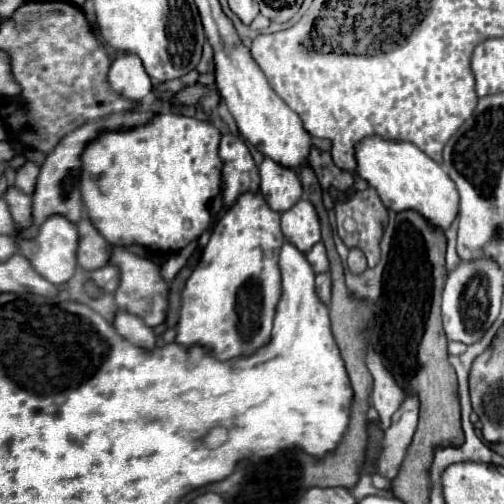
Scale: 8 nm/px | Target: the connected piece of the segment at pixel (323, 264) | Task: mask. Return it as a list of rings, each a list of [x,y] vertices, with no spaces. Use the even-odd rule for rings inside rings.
[[[319,241],[307,255],[307,261],[311,263],[315,273],[325,273],[329,271],[329,261],[327,261],[327,253],[325,253],[325,245]]]

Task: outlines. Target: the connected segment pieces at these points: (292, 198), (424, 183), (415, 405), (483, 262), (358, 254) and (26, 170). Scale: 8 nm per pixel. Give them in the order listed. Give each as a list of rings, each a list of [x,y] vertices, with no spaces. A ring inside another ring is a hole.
[[[269,157],[259,165],[261,171],[261,193],[269,207],[283,213],[301,199],[301,181],[295,169],[283,167]]]
[[[367,137],[357,145],[357,175],[377,189],[383,205],[393,211],[413,209],[435,229],[447,231],[459,211],[459,193],[451,177],[413,143],[397,143],[381,137]]]
[[[409,395],[395,411],[393,423],[383,437],[383,451],[379,457],[379,473],[383,477],[393,479],[397,475],[405,451],[415,435],[417,417],[419,417],[419,399],[415,395]]]
[[[475,259],[461,261],[453,273],[447,277],[447,285],[443,289],[443,329],[449,341],[461,341],[465,345],[473,345],[481,341],[485,331],[495,323],[501,309],[503,295],[503,269],[491,259]]]
[[[351,249],[351,251],[349,251],[347,265],[349,265],[349,271],[351,271],[351,273],[355,273],[355,275],[363,273],[363,271],[367,269],[367,259],[365,259],[363,251],[361,251],[361,249]]]
[[[27,161],[23,167],[19,167],[17,171],[17,179],[15,179],[15,187],[19,187],[23,193],[31,195],[35,189],[35,181],[39,175],[39,165],[33,161]]]

